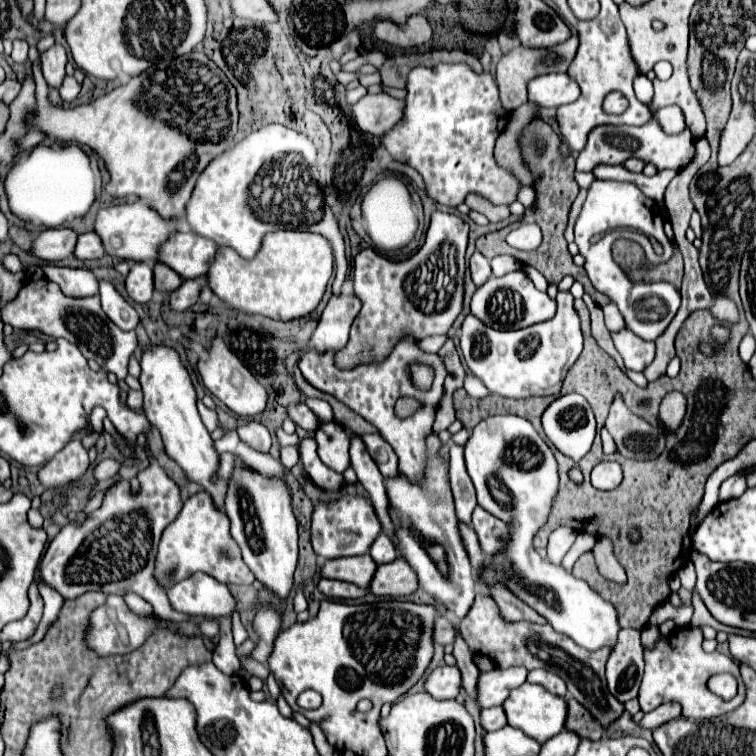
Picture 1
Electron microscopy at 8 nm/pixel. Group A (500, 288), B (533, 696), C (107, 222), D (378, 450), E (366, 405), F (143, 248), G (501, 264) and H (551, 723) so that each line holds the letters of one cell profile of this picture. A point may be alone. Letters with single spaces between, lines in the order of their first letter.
A
B H
C F
D
E
G

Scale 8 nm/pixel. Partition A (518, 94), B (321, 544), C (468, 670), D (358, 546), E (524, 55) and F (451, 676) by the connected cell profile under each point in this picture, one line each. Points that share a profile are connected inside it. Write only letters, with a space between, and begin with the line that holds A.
A E
B D
C
F

